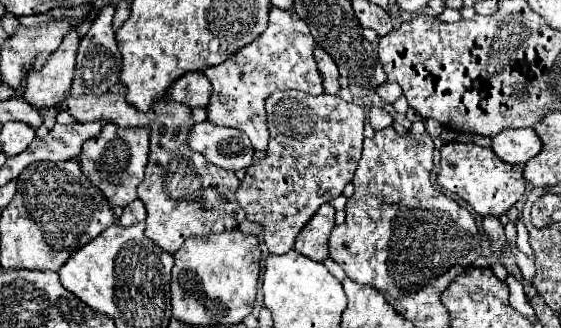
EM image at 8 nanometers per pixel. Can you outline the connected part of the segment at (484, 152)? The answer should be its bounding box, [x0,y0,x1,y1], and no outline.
[437,143,525,217]

